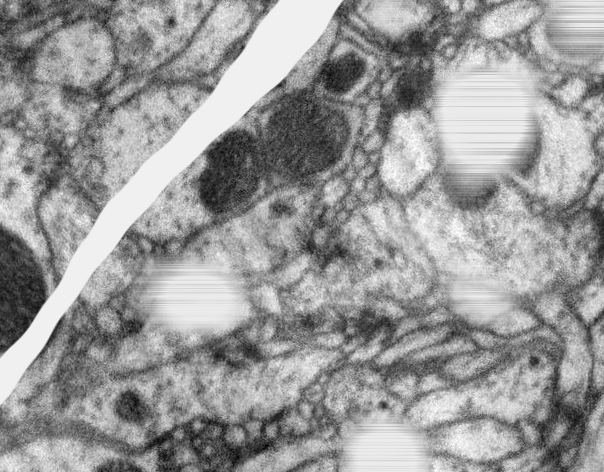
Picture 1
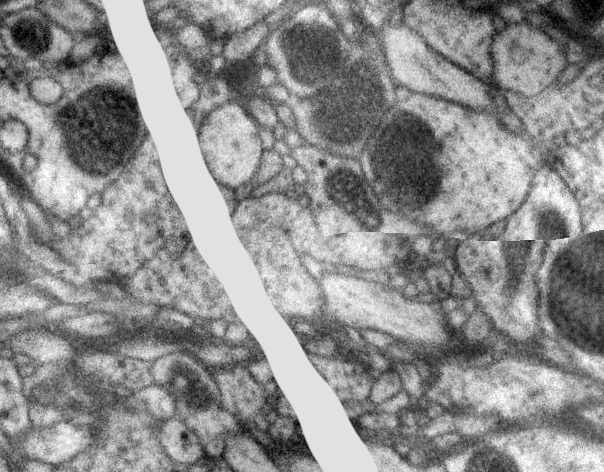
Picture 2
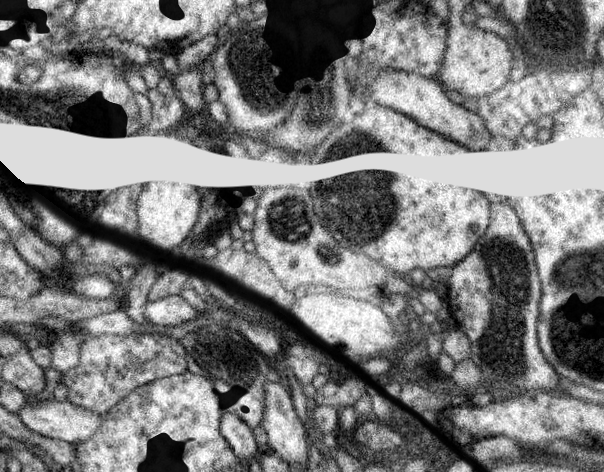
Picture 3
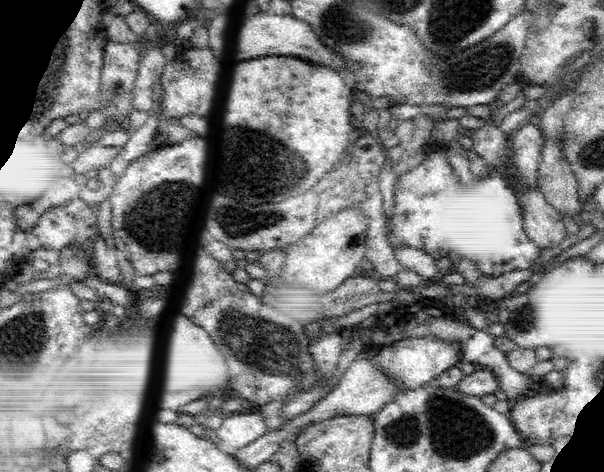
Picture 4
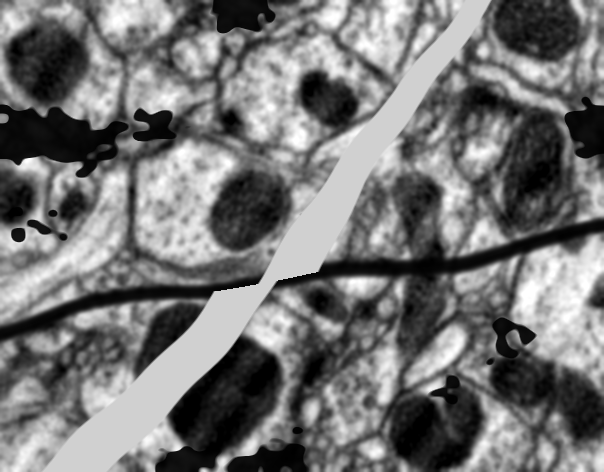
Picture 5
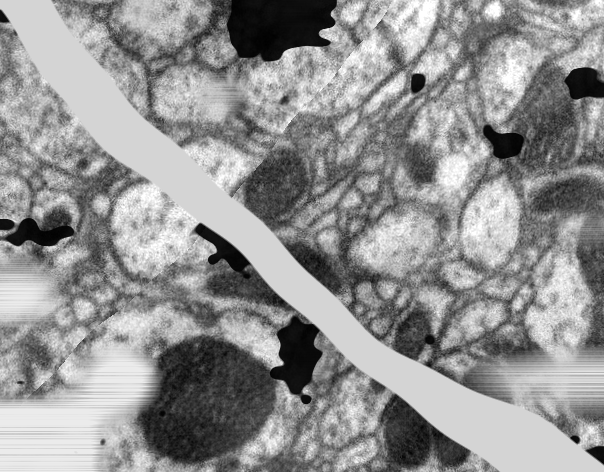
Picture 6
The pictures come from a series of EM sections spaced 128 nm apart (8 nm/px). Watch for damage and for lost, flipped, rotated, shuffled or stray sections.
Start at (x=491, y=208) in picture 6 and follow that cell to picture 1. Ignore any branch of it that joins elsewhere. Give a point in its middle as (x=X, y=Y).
(x=413, y=151)

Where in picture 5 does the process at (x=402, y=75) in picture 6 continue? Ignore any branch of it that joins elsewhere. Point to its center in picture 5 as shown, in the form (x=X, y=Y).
(x=428, y=212)

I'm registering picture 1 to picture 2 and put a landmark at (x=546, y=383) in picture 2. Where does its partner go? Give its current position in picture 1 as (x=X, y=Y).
(x=64, y=397)

